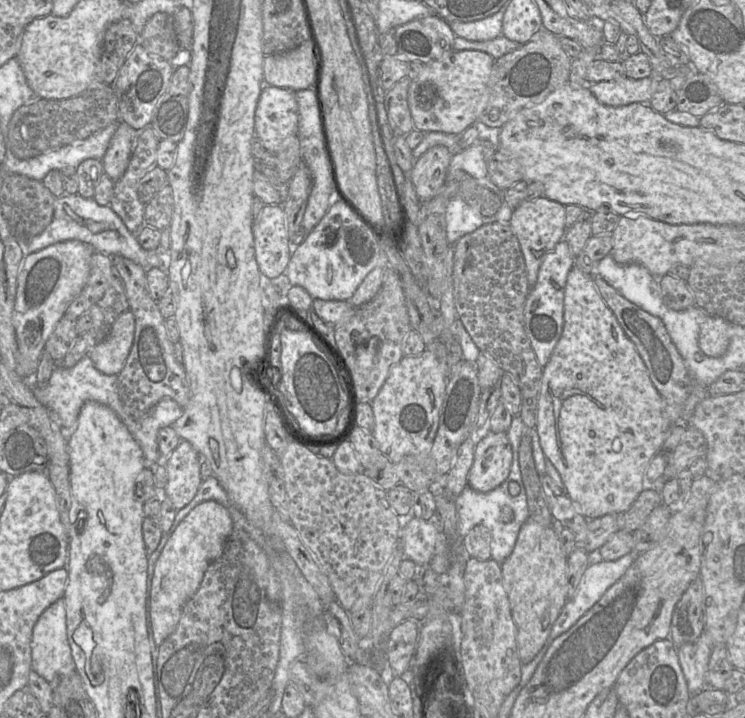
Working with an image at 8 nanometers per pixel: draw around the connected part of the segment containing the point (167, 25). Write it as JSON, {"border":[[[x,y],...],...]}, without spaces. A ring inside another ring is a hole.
{"border":[[[164,12],[155,13],[139,35],[138,43],[149,53],[170,62],[181,49],[176,37],[173,16]]]}

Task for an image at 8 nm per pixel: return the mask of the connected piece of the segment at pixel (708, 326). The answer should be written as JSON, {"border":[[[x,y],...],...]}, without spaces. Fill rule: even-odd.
{"border":[[[709,315],[704,317],[700,327],[699,347],[709,357],[723,355],[729,345],[729,325],[725,319]]]}

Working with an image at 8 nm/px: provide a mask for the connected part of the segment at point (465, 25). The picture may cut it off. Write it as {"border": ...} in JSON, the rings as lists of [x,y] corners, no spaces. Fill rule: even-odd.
{"border":[[[504,5],[495,14],[481,20],[461,22],[448,22],[456,36],[470,41],[486,41],[502,35],[502,20],[506,11]]]}

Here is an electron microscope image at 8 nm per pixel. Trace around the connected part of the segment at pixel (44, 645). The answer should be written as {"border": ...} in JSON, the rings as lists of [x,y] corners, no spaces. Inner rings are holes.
{"border":[[[64,597],[38,618],[31,638],[32,670],[48,683],[76,671],[67,637]]]}

